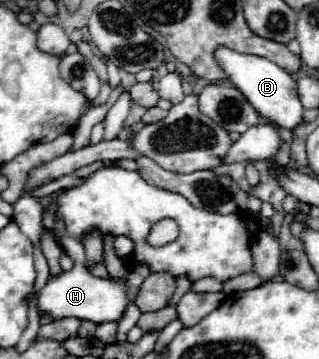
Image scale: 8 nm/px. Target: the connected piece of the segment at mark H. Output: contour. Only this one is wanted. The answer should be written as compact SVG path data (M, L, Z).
M55 217L55 227L53 227L55 237L63 243L65 251L75 251L75 267L67 273L61 273L59 277L53 277L47 281L47 285L39 293L39 303L37 309L49 313L53 319L61 317L77 317L77 319L87 319L93 323L107 323L107 321L121 321L127 307L131 305L131 297L127 293L127 283L123 279L101 279L95 277L87 271L85 267L85 249L83 243L65 231L65 221L63 217Z

